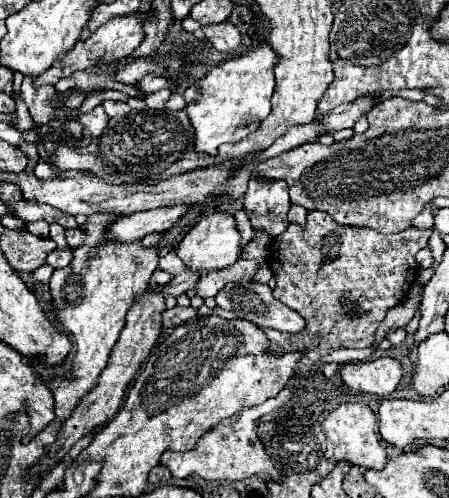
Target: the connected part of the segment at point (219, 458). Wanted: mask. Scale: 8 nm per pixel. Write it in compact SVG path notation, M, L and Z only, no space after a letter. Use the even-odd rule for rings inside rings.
M295 379L293 386L284 388L268 402L264 402L256 408L250 408L250 410L242 412L240 416L234 416L232 420L224 420L224 422L212 426L212 430L204 432L204 436L198 440L198 444L194 444L192 450L164 452L160 464L166 466L172 472L172 476L176 476L176 478L186 478L186 476L196 474L204 480L244 480L254 474L268 474L271 479L278 480L280 472L274 468L270 456L264 452L264 446L254 432L254 420L266 412L272 412L272 410L278 410L280 406L284 406L292 398L300 384L301 380Z

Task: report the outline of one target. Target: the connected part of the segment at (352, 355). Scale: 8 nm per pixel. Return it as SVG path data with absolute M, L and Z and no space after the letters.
M364 348L364 349L336 349L332 353L323 357L319 363L329 363L336 361L339 363L347 363L352 361L363 361L370 358L370 354L374 352L376 348Z

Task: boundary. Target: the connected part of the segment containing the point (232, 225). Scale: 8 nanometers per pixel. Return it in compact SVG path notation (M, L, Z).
M212 212L206 214L202 220L198 220L184 238L180 240L176 248L178 256L196 270L220 270L232 266L240 258L240 232L236 228L236 220L230 212Z

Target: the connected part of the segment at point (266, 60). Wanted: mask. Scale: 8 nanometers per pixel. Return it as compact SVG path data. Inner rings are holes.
M258 44L246 54L226 60L212 68L202 80L184 90L186 114L194 128L194 98L196 98L196 152L218 148L224 142L238 142L258 128L260 118L270 112L270 98L274 92L274 64L278 62L268 44Z

